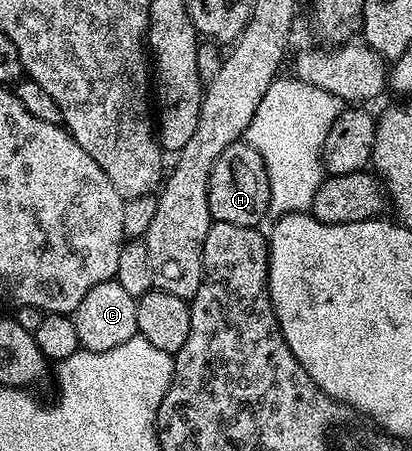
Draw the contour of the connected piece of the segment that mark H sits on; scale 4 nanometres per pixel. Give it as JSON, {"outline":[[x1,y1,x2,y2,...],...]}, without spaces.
{"outline":[[246,140,234,141,213,163,213,171,207,184,207,198,212,221,237,223,238,225,260,224,259,220,267,217,269,207,269,175,265,163,257,151]]}

